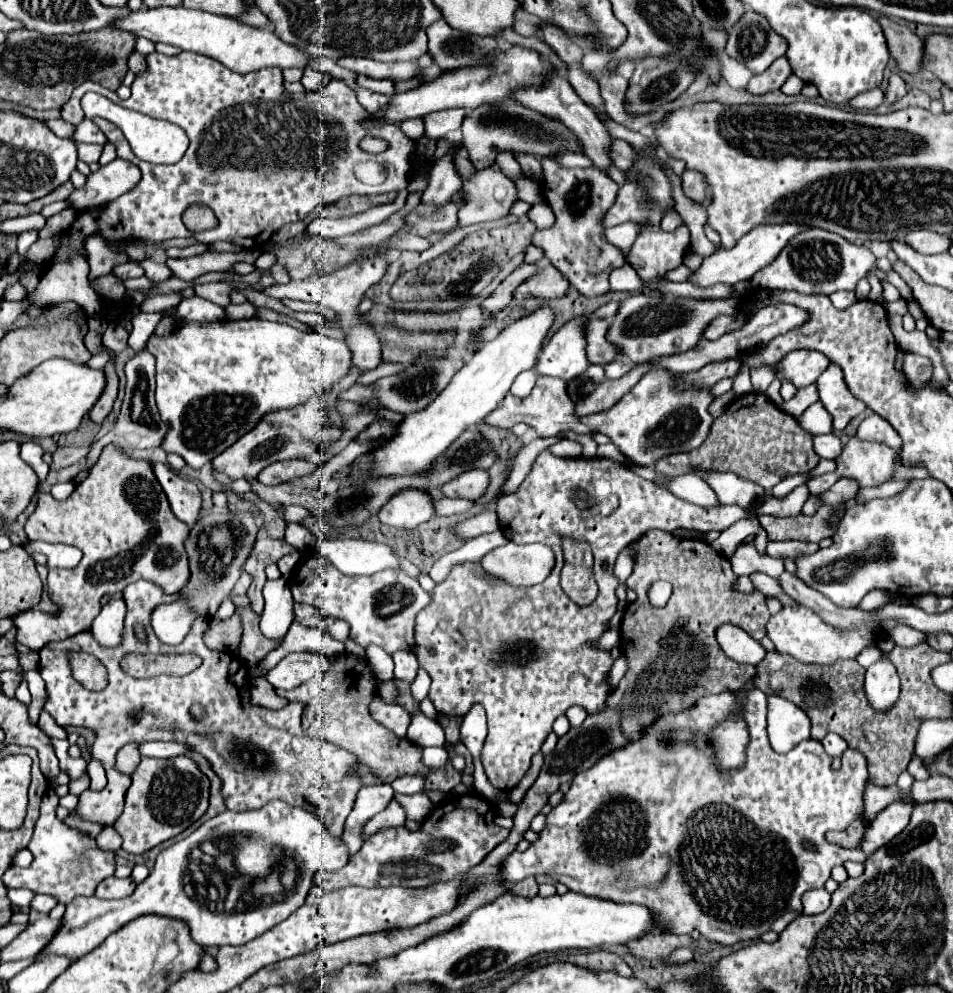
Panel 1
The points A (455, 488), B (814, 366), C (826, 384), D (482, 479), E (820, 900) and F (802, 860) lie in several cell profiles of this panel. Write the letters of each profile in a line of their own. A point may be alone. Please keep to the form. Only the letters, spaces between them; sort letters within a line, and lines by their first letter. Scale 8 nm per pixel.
A D
B
C
E
F

